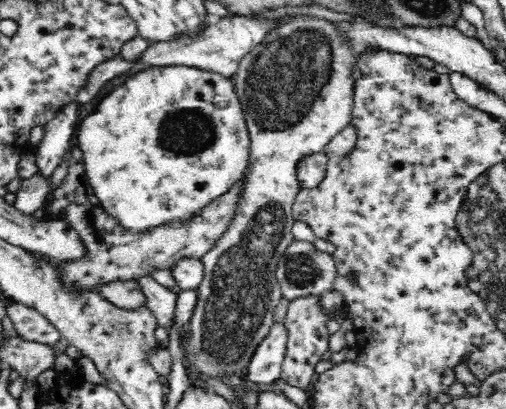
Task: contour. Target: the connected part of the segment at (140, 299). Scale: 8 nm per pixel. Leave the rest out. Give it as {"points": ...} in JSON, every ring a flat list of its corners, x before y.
{"points":[[137,281,112,282,112,284,102,286,99,294,117,308,127,312,148,309,146,294]]}

